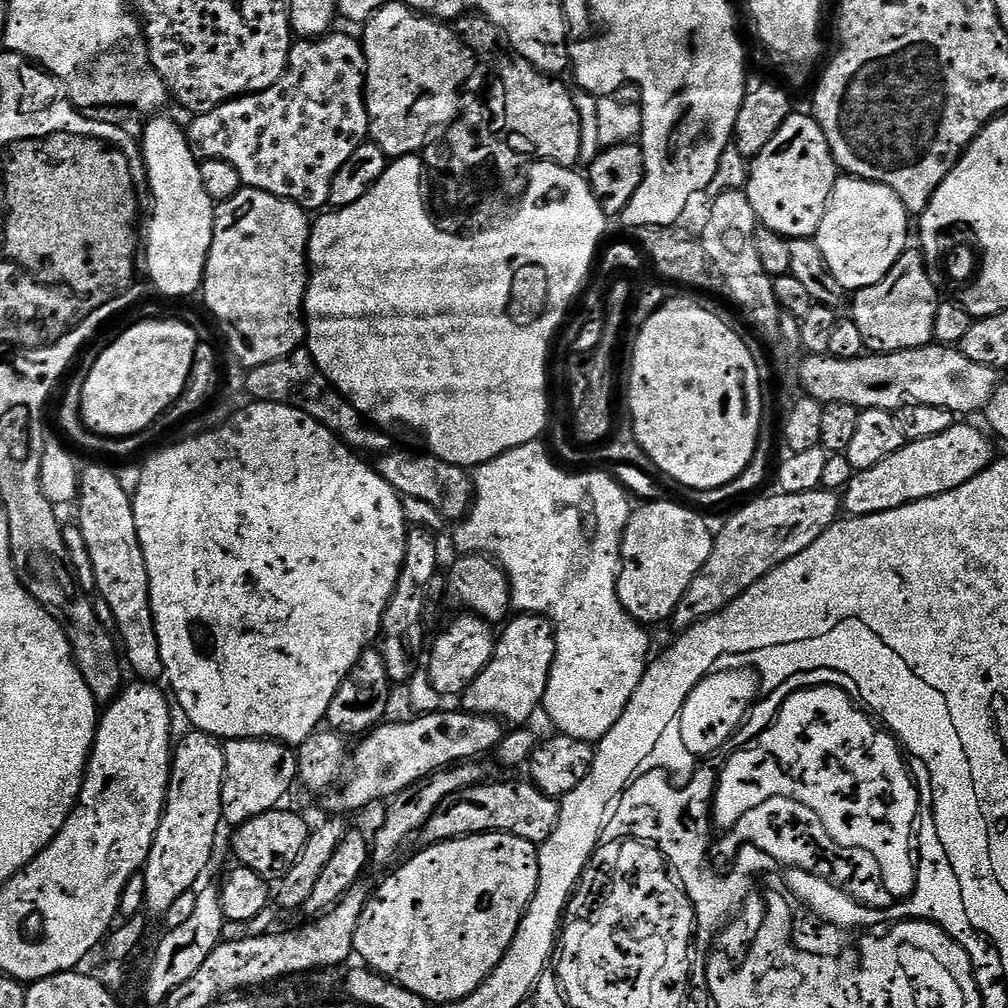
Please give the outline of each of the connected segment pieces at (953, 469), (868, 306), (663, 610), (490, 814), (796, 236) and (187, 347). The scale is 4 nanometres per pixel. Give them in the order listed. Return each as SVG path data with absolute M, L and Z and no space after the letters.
M954 422L950 430L944 430L934 438L905 442L902 450L890 454L886 462L878 462L878 466L853 475L842 492L843 511L849 517L882 514L886 510L898 510L903 504L941 496L970 482L994 462L989 433L984 432L979 432L972 424Z
M912 251L902 253L882 282L866 286L851 297L850 318L862 333L864 347L869 353L901 352L933 343L934 318L942 300L924 265L923 251Z
M660 498L655 502L644 502L641 508L631 513L620 547L620 576L616 579L618 598L625 610L639 624L651 626L659 620L667 621L676 611L678 602L682 602L682 594L694 582L698 570L706 566L706 558L710 558L710 550L714 539L713 529L708 529L709 521L699 511L691 507L683 508L680 504L671 504L668 498Z
M508 780L505 784L488 783L481 782L447 796L420 829L419 843L427 846L463 836L481 836L484 832L505 832L537 846L545 844L550 834L554 834L554 826L558 826L560 800L542 794L531 782L523 784L520 780Z
M793 114L782 122L782 130L770 138L766 150L751 161L746 191L763 227L789 240L807 240L815 237L837 179L836 159L826 142L826 134L822 134L822 126L818 126L811 114Z
M144 320L128 328L116 341L109 343L101 352L80 395L80 418L82 423L98 436L119 438L143 433L164 411L171 409L184 395L184 387L190 378L190 366L198 337L188 324L180 320Z

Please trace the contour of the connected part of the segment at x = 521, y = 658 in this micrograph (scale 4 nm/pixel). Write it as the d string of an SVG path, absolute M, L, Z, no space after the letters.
M516 614L503 625L488 665L462 694L463 711L493 716L508 726L524 726L543 705L556 657L556 632L547 615Z

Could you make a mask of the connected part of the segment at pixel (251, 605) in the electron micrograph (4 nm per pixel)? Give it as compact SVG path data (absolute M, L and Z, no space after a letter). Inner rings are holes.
M252 402L252 403L249 403L249 405L250 405L250 406L249 406L249 408L244 408L244 409L242 409L242 410L241 410L241 412L240 412L240 413L238 413L238 414L237 414L237 416L236 416L236 417L234 417L234 418L233 418L233 420L232 420L232 421L230 421L230 422L229 422L229 424L224 424L224 425L222 425L222 426L221 426L221 428L220 428L220 429L218 429L218 430L217 430L217 432L204 432L204 433L202 433L202 434L201 434L201 436L192 436L192 437L190 437L190 438L189 438L189 440L180 440L180 441L178 441L178 442L177 442L177 444L172 444L172 445L170 445L170 446L169 446L169 448L164 448L164 449L162 449L162 450L161 450L161 452L160 452L160 453L158 453L158 454L157 454L157 456L152 456L152 457L150 457L150 458L149 458L149 460L148 460L148 461L146 461L146 462L145 462L145 464L144 464L144 469L142 469L142 470L141 470L141 472L140 472L140 477L138 477L138 478L137 478L137 480L136 480L136 492L135 492L135 488L134 488L134 495L133 495L133 496L132 496L132 509L133 509L133 510L134 510L134 526L135 526L135 527L136 527L136 529L137 529L137 530L138 530L138 542L139 542L139 543L140 543L140 545L141 545L141 546L142 546L142 554L143 554L143 555L144 555L144 561L145 561L145 562L146 562L146 574L147 574L147 575L148 575L148 593L149 593L149 594L150 594L150 606L151 606L151 607L152 607L152 621L153 621L153 622L154 622L154 630L155 630L155 631L156 631L156 637L157 637L157 638L158 638L158 646L159 646L159 647L160 647L160 653L161 653L161 654L162 654L162 662L163 662L163 663L164 663L164 676L165 676L165 677L166 677L166 681L167 681L167 680L168 680L168 684L169 684L169 686L170 686L170 687L172 687L172 692L173 692L173 693L172 693L172 692L171 692L171 695L172 695L172 696L173 696L173 697L174 697L174 700L175 700L175 696L174 696L174 695L176 695L176 700L177 700L177 702L178 702L178 703L180 703L180 708L181 708L181 710L182 710L182 711L184 711L184 716L185 716L185 718L186 718L186 719L188 719L188 720L189 720L189 722L190 722L190 723L192 723L192 724L189 724L189 725L191 725L191 727L192 727L192 728L193 728L193 729L195 729L195 731L198 731L198 732L205 732L205 733L206 733L206 734L210 734L210 735L211 735L211 736L213 736L213 737L214 737L214 738L219 738L219 739L220 739L220 740L221 740L221 741L224 741L224 742L227 742L227 741L230 741L230 740L274 740L274 741L277 741L277 742L279 742L279 743L281 743L281 744L283 744L283 745L285 745L285 746L299 746L299 745L302 745L302 744L305 744L305 743L306 743L306 741L307 741L307 740L308 740L308 739L309 739L309 738L311 738L311 737L312 737L312 736L313 736L313 734L314 734L314 733L315 733L315 732L316 732L316 731L317 731L317 730L318 730L318 729L319 729L319 728L320 728L320 727L321 727L321 725L323 725L323 724L324 724L324 723L325 723L325 720L326 720L326 717L327 717L327 715L328 715L328 707L329 707L329 706L330 706L330 702L334 702L334 694L338 694L338 690L339 690L339 689L340 689L340 687L341 687L341 686L342 686L342 682L343 682L343 681L344 681L344 679L345 679L345 678L346 678L346 674L350 674L350 670L351 670L351 669L352 669L352 668L353 668L353 667L354 667L354 665L356 665L356 663L357 663L357 662L358 662L358 658L359 658L359 657L360 657L360 656L361 656L361 654L362 654L362 653L363 653L363 652L367 652L367 651L369 651L369 648L370 648L370 645L371 645L371 644L368 644L368 643L370 643L370 642L371 642L371 640L372 640L372 643L373 643L373 641L375 641L375 640L376 640L376 639L377 639L377 637L379 637L379 635L380 635L380 623L381 623L381 622L382 622L382 618L383 618L383 617L384 617L384 611L385 611L385 610L386 610L386 606L387 606L387 605L388 605L388 603L389 603L389 602L390 602L390 598L391 598L391 597L392 597L392 595L393 595L393 594L394 594L394 586L395 586L395 585L396 585L396 583L397 583L397 582L398 582L398 574L399 574L399 573L400 573L400 571L401 571L401 570L402 570L402 566L403 566L403 565L404 565L404 559L405 559L405 558L406 558L406 538L407 538L407 537L408 537L408 534L409 534L409 531L410 531L410 525L409 525L409 523L408 523L408 520L407 520L407 519L406 519L406 517L404 517L404 500L403 500L403 499L402 499L402 497L401 497L401 495L400 495L400 493L398 493L398 492L396 492L396 491L395 491L395 490L393 490L393 489L392 489L392 488L391 488L391 486L390 486L390 485L388 485L388 483L387 483L387 482L385 482L385 480L384 480L384 479L382 479L382 477L381 477L381 476L380 476L380 473L379 473L379 472L377 472L377 471L376 471L376 469L375 469L375 467L373 467L373 465L372 465L372 464L371 464L371 463L369 463L369 461L368 461L368 460L367 460L367 459L364 459L364 458L361 458L361 457L360 457L360 456L359 456L359 455L357 455L357 453L355 453L355 452L353 452L353 451L352 451L352 449L351 449L351 448L349 448L349 447L348 447L348 445L346 445L346 444L343 444L343 443L342 443L342 442L341 442L341 441L340 441L340 440L339 440L339 438L337 438L337 437L336 437L336 436L335 436L335 435L334 435L334 434L333 434L333 432L332 432L332 431L331 431L331 430L330 430L330 429L329 429L329 428L327 428L327 427L326 427L326 426L322 426L322 425L321 425L321 424L319 424L319 423L318 423L318 422L317 422L317 421L316 421L316 419L314 419L314 417L313 417L313 416L307 416L307 415L306 415L306 413L304 413L304 412L303 412L303 411L302 411L302 410L298 410L298 409L297 409L297 408L295 408L295 407L294 407L294 406L290 406L290 405L289 405L289 404L261 404L261 403L259 403L259 402ZM204 628L205 628L205 630L206 630L206 631L208 631L208 632L209 632L209 634L210 634L210 635L212 635L212 636L204 636Z

